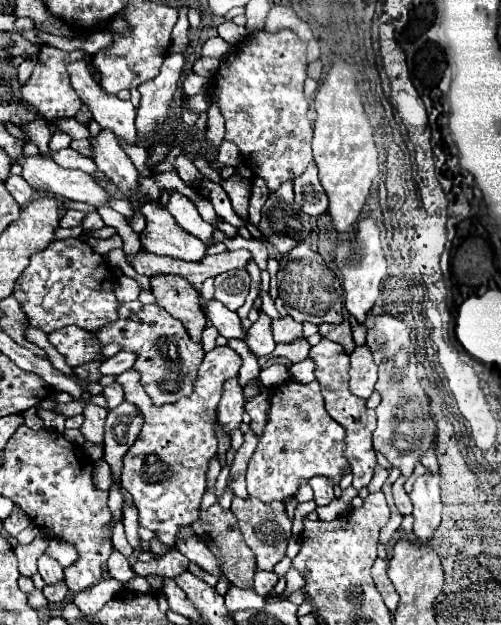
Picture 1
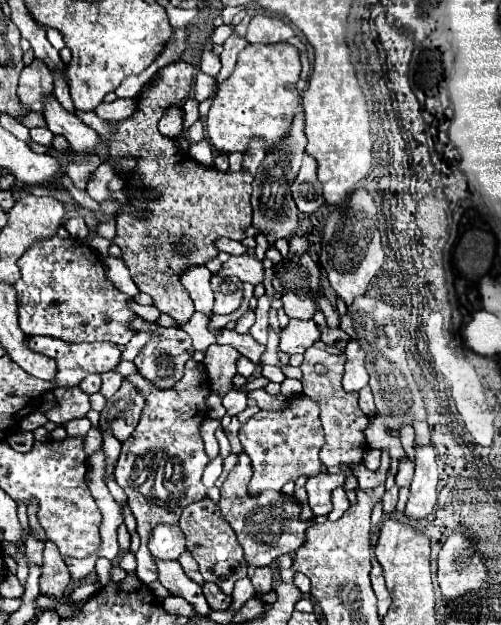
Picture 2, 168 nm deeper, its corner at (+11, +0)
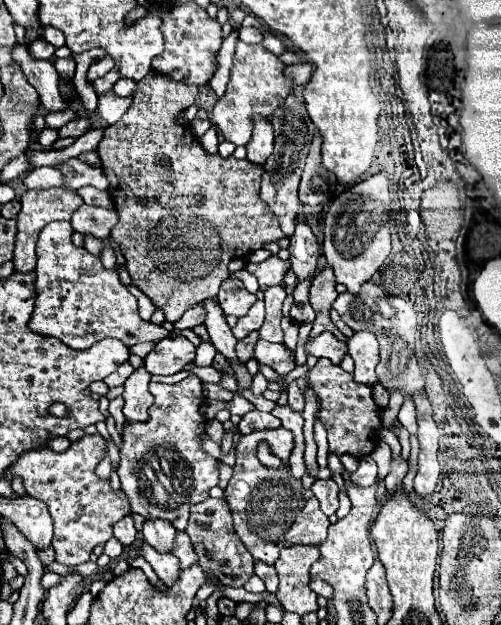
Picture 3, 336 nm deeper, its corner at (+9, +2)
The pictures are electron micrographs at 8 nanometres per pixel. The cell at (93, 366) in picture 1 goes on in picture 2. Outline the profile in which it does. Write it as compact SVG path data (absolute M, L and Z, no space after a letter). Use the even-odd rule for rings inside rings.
M89 375L89 377L85 377L85 381L81 381L79 387L81 387L87 395L93 395L101 389L101 377L99 377L99 375Z

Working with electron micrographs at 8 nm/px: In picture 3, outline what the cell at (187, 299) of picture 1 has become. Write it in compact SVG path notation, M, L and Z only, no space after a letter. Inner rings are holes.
M151 71L151 75L147 75L147 77L143 77L143 79L139 81L139 87L137 87L137 91L135 91L135 95L133 95L133 103L131 103L131 107L125 111L125 115L119 119L119 123L105 127L103 139L101 139L99 147L97 147L97 153L99 153L99 157L101 157L101 169L103 169L103 173L105 173L107 179L109 179L109 193L111 193L111 197L113 197L115 209L117 209L117 213L119 213L119 223L113 227L111 237L113 237L113 241L119 245L119 249L123 251L125 267L127 267L127 271L129 271L129 275L131 275L135 287L139 287L139 289L155 303L155 307L163 309L165 319L171 321L171 323L175 323L177 319L181 319L181 315L183 315L187 309L199 305L203 299L207 299L207 297L211 297L211 295L217 295L221 281L229 277L229 271L227 271L229 259L233 259L235 255L239 257L239 255L245 255L245 253L253 253L255 249L261 249L261 245L263 245L265 241L277 241L277 239L285 237L283 231L279 229L279 223L277 223L275 215L273 215L273 213L267 209L267 205L259 199L259 181L261 181L261 175L263 175L263 167L253 165L253 163L247 161L247 159L237 161L235 157L221 159L217 153L215 153L215 155L207 155L207 153L203 151L203 147L199 145L197 137L191 133L191 129L189 129L187 125L181 125L181 123L175 121L175 117L177 117L179 111L183 111L183 109L187 109L189 105L195 103L197 93L199 93L199 91L197 91L197 85L175 83L175 79L167 79L167 75L159 75L159 73Z

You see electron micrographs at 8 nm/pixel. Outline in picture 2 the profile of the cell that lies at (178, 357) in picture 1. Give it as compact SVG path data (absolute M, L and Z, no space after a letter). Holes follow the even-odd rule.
M145 321L145 329L151 329L153 341L139 353L135 365L145 379L161 389L171 389L183 377L185 363L195 353L191 337L181 329L159 327L149 321Z

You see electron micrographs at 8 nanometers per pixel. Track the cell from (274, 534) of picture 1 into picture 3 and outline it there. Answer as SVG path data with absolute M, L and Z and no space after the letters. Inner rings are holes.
M277 427L271 431L255 431L243 435L235 447L237 463L235 473L229 481L229 489L225 489L225 499L231 507L235 531L239 539L245 543L247 551L255 561L263 561L273 565L283 547L291 545L319 545L327 537L329 517L319 509L319 501L309 489L301 487L301 481L295 479L289 471L267 469L257 459L257 443L267 441L271 451L277 453L285 463L293 449L293 435L285 427Z

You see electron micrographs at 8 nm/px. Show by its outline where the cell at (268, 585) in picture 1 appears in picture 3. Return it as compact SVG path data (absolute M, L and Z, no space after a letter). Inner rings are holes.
M257 561L255 563L255 575L265 583L267 591L271 591L271 593L277 591L277 573L275 573L275 567L273 565L267 565L267 563Z

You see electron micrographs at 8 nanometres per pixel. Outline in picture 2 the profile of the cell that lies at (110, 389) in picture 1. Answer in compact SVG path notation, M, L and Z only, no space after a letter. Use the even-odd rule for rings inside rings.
M109 371L109 373L103 373L101 375L101 379L103 379L103 385L101 385L101 395L105 395L107 399L121 387L121 383L123 383L123 375L119 375L119 373L115 373L115 371Z

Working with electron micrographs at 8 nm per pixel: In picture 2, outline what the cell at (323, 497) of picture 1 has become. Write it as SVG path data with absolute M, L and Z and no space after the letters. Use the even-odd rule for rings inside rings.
M319 473L315 477L309 477L305 489L309 495L309 505L315 515L329 515L329 511L333 509L331 493L337 487L344 487L345 481L344 473Z

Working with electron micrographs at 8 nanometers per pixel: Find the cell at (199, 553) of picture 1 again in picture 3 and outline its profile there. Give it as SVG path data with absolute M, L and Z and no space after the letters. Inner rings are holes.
M161 519L145 521L145 525L143 525L145 543L149 543L159 553L171 553L173 543L175 543L175 535L177 535L177 529L171 527L171 523L161 521Z

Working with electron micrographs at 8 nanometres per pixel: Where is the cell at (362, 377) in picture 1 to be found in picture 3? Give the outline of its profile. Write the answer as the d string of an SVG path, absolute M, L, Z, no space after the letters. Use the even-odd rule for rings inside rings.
M359 331L349 341L349 355L355 361L355 381L363 385L375 385L375 365L379 361L379 345L371 331Z

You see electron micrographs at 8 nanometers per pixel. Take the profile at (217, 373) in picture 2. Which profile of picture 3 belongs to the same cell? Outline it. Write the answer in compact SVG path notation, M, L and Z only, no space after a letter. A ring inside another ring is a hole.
M253 331L253 333L249 333L245 339L237 341L235 353L239 355L239 363L241 363L241 365L247 363L247 361L253 357L253 347L255 347L255 341L257 341L257 339L259 339L259 333Z

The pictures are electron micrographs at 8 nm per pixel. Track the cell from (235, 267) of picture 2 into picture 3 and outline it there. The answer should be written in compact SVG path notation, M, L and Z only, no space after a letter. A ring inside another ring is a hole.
M269 257L261 263L247 263L247 271L251 275L257 277L259 285L271 287L271 285L279 285L283 281L283 273L289 269L289 261L281 261L279 257Z

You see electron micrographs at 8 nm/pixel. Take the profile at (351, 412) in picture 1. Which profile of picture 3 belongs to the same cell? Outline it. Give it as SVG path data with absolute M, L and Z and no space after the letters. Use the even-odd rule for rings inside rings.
M319 359L315 367L309 371L309 383L319 397L319 421L327 429L329 437L329 453L335 455L353 455L357 459L369 455L379 439L381 417L379 407L371 397L371 387L353 381L353 373L343 371L339 365L331 363L329 359Z

